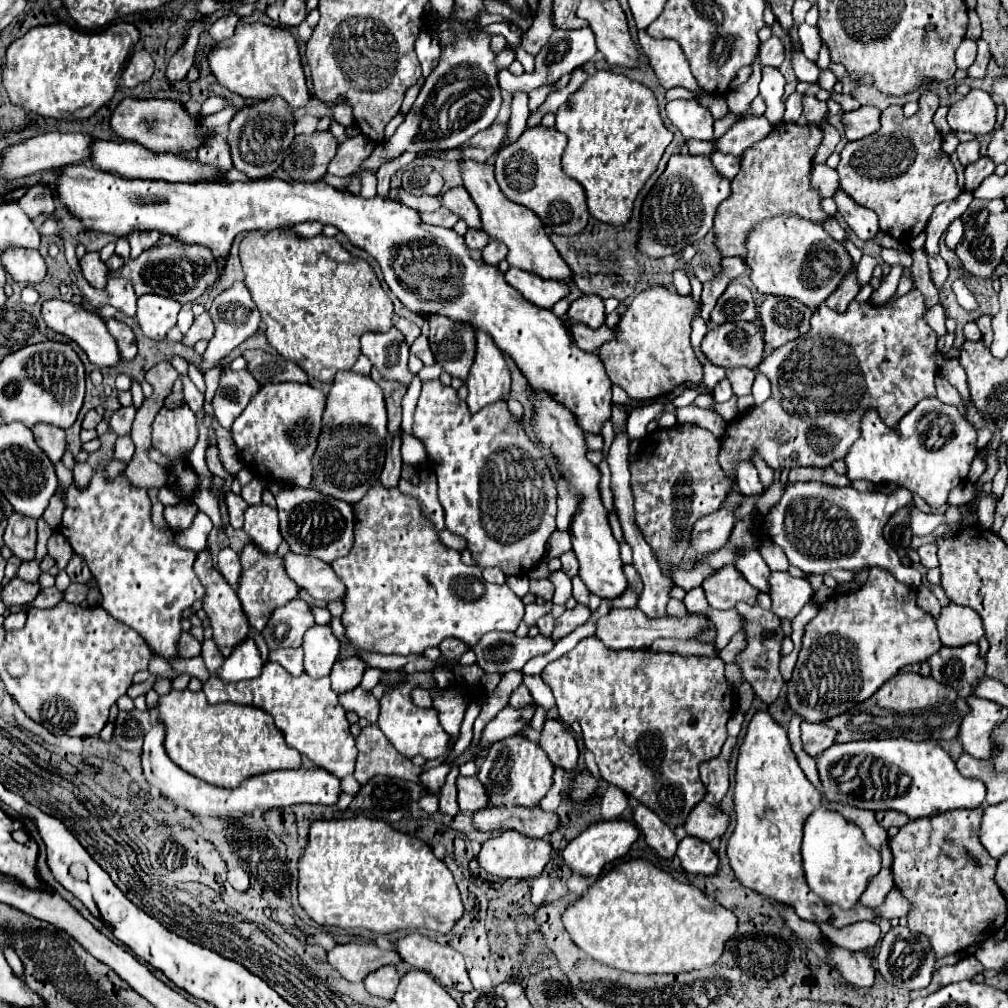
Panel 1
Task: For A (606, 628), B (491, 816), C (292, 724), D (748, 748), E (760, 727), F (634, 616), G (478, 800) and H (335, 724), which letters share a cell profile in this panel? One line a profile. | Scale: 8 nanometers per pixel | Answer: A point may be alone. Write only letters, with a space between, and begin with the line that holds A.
A F
B
C H
D E
G

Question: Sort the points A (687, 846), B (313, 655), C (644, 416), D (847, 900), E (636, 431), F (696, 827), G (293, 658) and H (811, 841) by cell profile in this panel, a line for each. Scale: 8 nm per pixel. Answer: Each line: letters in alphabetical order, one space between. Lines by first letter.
A
B
C E
D H
F
G

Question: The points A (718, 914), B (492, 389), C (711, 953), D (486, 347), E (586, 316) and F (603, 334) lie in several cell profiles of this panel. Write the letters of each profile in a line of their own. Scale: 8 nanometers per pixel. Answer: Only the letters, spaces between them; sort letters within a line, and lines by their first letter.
A C
B D
E
F

